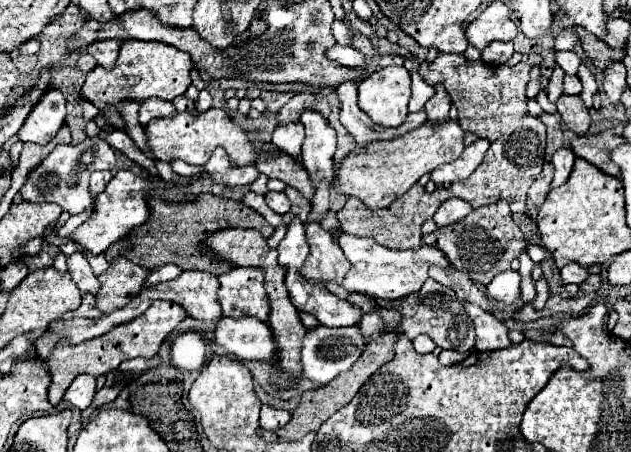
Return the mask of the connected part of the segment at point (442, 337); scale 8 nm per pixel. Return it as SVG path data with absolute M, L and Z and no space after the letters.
M428 278L426 284L422 286L422 290L420 290L418 300L420 300L418 312L412 318L402 316L398 332L406 334L410 340L414 340L418 334L426 334L426 336L430 336L444 350L470 352L474 348L474 342L476 342L474 322L468 318L464 306L458 302L458 298L456 298L452 288L446 288L446 286L438 284L436 280Z

